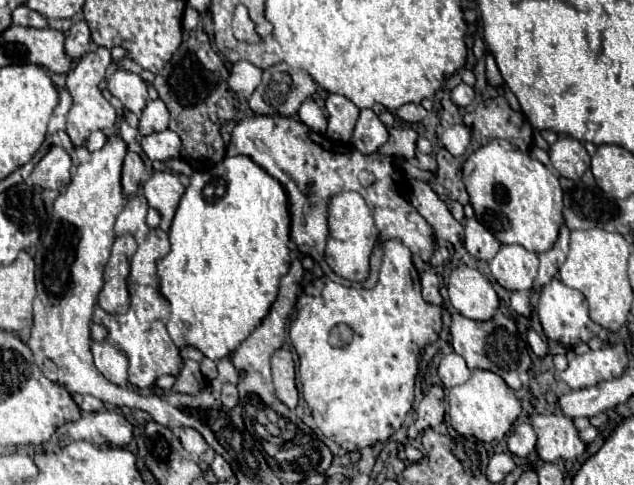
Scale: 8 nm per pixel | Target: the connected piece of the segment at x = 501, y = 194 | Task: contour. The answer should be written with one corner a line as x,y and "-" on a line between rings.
492,139
480,149
476,149
468,161
464,163
464,185
470,195
470,203
474,207
476,219
500,241
506,245
522,245
526,251
546,253
554,247
560,227
564,225
564,199
562,187
556,173
552,173
546,165
530,155
522,153
518,147
510,145
504,139

